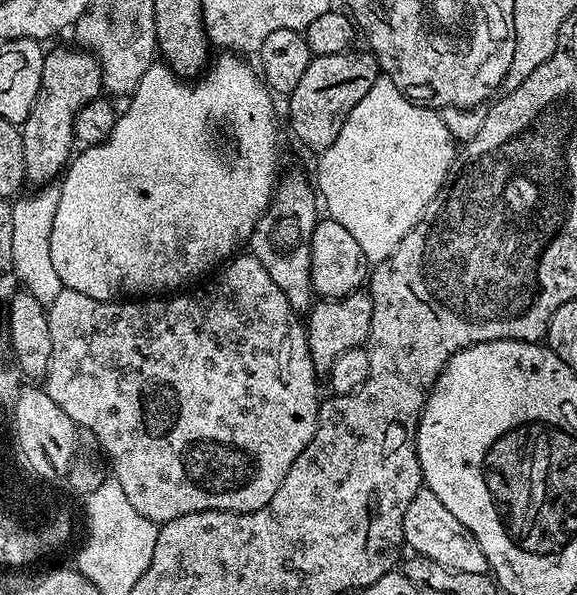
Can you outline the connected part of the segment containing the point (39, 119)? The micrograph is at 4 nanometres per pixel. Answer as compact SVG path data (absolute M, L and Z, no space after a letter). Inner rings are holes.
M58 46L55 50L45 51L40 92L36 92L36 104L32 104L28 120L20 127L24 140L26 182L30 184L35 182L35 187L38 188L53 183L65 171L76 150L74 141L76 112L80 112L84 104L88 104L103 93L102 69L97 58L89 50L73 49Z

